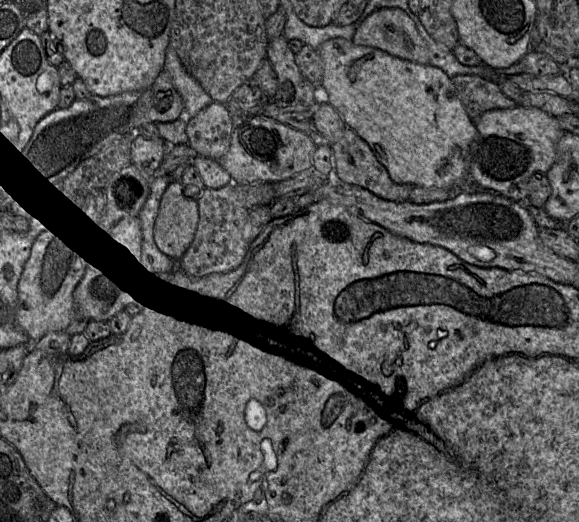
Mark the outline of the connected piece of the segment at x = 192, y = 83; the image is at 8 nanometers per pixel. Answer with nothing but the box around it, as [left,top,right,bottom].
[164,45,214,118]

